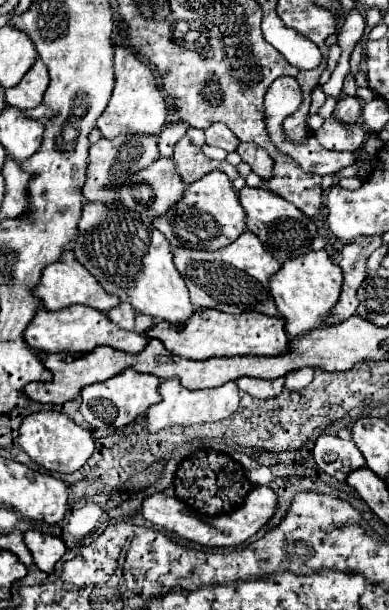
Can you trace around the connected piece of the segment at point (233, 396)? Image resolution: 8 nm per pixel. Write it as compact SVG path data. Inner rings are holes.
M164 380L158 392L162 394L162 402L150 406L146 412L146 424L150 434L156 434L168 426L194 426L194 424L226 420L238 410L240 404L236 382L226 382L220 388L208 388L208 390L186 390L178 380Z

